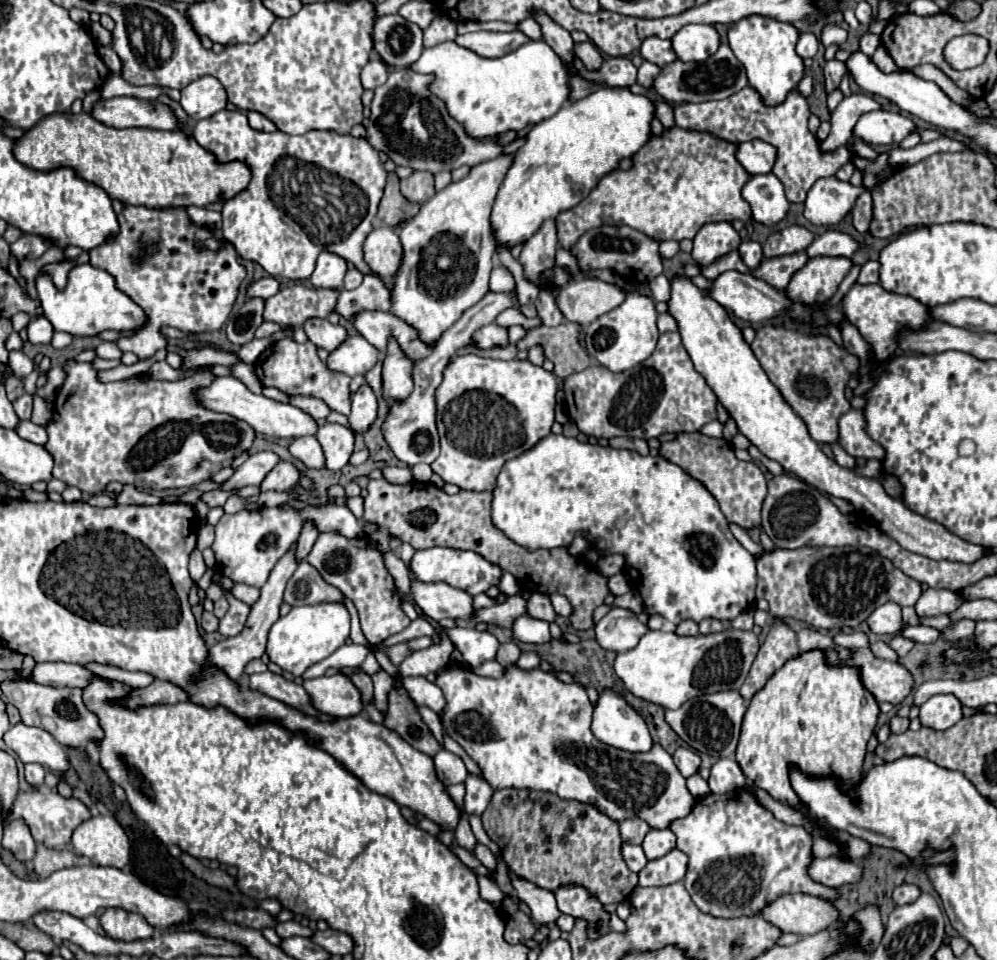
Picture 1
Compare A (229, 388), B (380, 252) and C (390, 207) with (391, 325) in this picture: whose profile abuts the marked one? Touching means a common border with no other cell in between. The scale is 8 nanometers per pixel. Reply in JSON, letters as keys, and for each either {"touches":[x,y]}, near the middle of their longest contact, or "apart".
{"A":"apart","B":"apart","C":"apart"}

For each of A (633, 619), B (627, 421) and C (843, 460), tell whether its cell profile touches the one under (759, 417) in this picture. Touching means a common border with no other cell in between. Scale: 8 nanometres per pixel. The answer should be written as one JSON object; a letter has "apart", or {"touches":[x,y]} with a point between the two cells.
{"A":"apart","B":{"touches":[695,367]},"C":{"touches":[840,465]}}

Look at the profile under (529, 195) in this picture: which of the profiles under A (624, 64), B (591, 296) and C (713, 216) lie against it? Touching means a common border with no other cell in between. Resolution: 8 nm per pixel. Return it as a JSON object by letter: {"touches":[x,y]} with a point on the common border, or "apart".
{"A":{"touches":[617,87]},"B":"apart","C":{"touches":[589,192]}}

